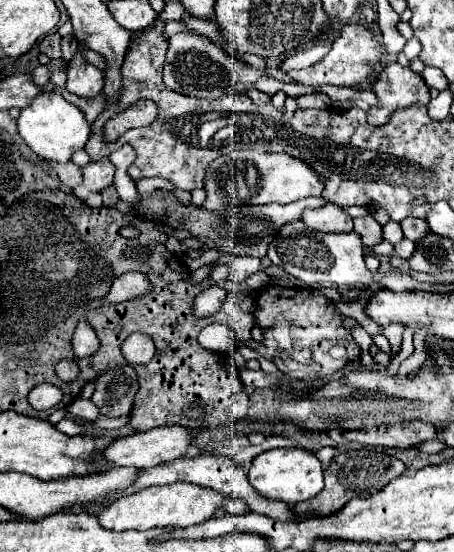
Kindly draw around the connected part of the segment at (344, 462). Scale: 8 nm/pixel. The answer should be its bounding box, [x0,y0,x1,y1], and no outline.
[294,448,406,516]

